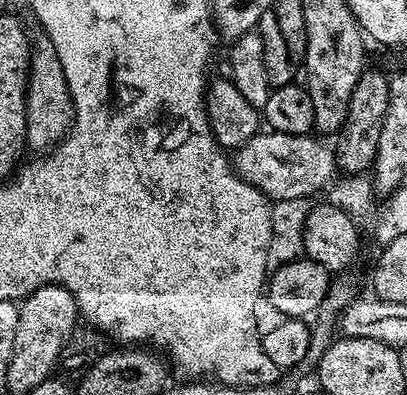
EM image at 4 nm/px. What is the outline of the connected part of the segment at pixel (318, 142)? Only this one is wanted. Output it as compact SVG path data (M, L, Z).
M268 129L250 137L241 147L235 148L234 170L240 178L262 192L270 201L307 200L308 195L322 190L324 186L327 188L333 182L332 174L337 174L338 171L333 148L329 144L327 147L323 142L327 143L312 133L287 135Z

